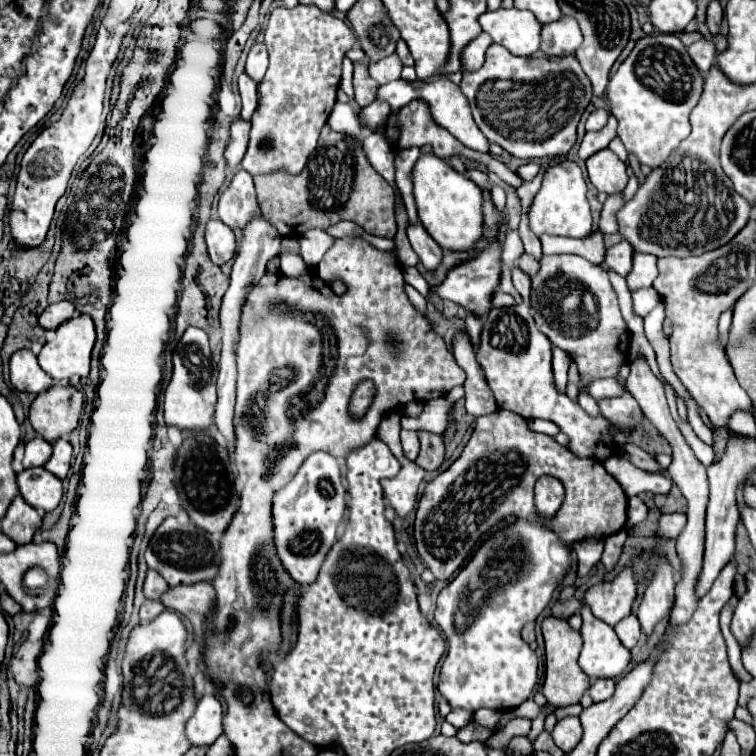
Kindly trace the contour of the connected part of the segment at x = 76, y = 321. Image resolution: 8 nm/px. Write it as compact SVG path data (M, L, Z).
M76 313L72 319L64 321L56 331L54 331L54 339L48 341L40 355L38 355L38 363L40 367L54 379L54 381L62 381L62 379L70 379L74 375L78 377L88 377L90 373L90 353L96 341L96 331L94 331L94 323L88 315Z

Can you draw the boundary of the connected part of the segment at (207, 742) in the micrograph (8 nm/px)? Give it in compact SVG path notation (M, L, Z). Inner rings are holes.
M206 693L186 725L186 737L194 747L210 747L220 735L222 707L212 693Z

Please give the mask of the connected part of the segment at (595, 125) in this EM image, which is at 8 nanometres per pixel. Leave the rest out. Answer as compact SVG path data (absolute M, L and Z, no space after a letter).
M596 109L596 111L588 117L588 121L586 121L586 129L588 129L588 131L598 131L598 129L602 129L602 127L606 125L606 121L608 121L608 113L606 113L604 109Z

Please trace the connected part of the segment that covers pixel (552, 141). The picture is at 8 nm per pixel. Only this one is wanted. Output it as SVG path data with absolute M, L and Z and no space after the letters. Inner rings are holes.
M496 43L488 49L482 69L462 73L460 89L486 139L498 143L516 159L552 159L566 155L576 143L578 121L592 99L590 79L574 55L556 59L516 57Z

